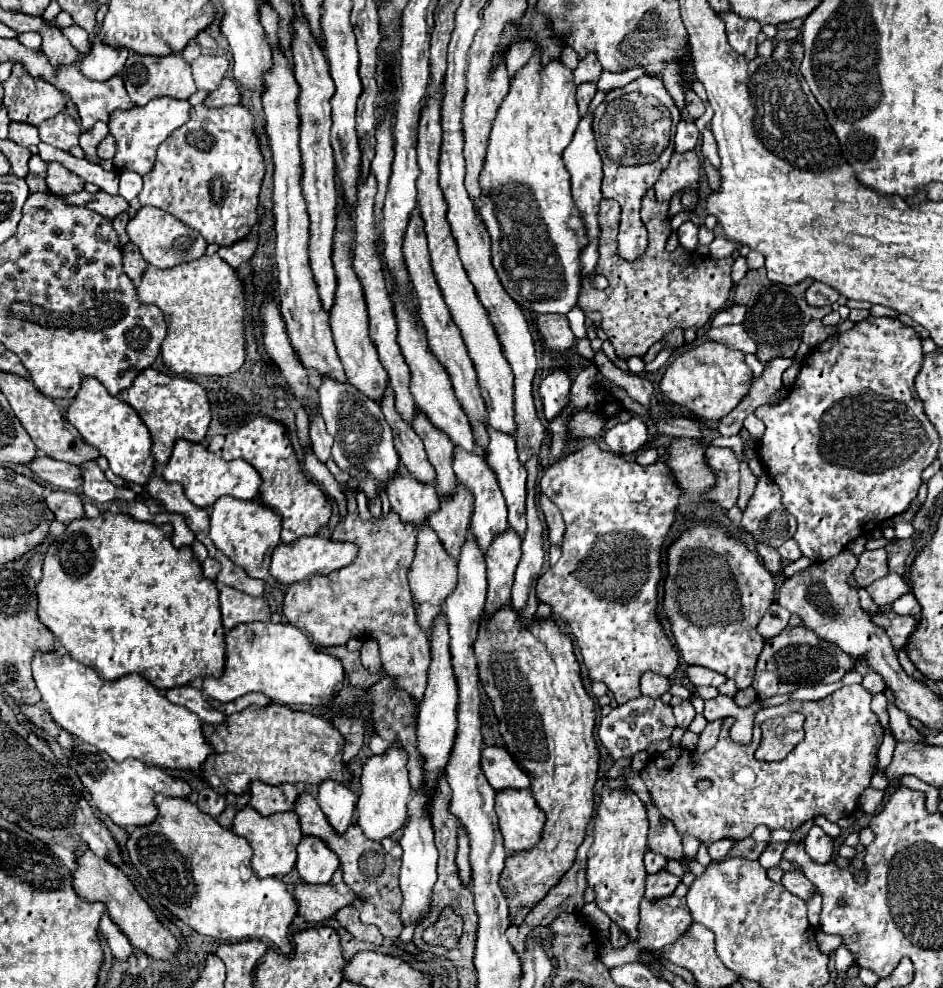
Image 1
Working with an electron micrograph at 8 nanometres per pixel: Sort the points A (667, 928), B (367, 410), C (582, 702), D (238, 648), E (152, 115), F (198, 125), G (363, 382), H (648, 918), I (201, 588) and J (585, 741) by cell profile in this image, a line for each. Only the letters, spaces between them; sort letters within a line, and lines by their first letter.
A H
B
C J
D
E
F
G
I

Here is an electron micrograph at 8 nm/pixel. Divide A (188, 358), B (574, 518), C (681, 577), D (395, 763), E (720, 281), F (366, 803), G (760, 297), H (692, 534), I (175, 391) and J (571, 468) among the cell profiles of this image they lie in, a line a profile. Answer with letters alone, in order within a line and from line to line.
A
B J
C H
D F
E
G
I

